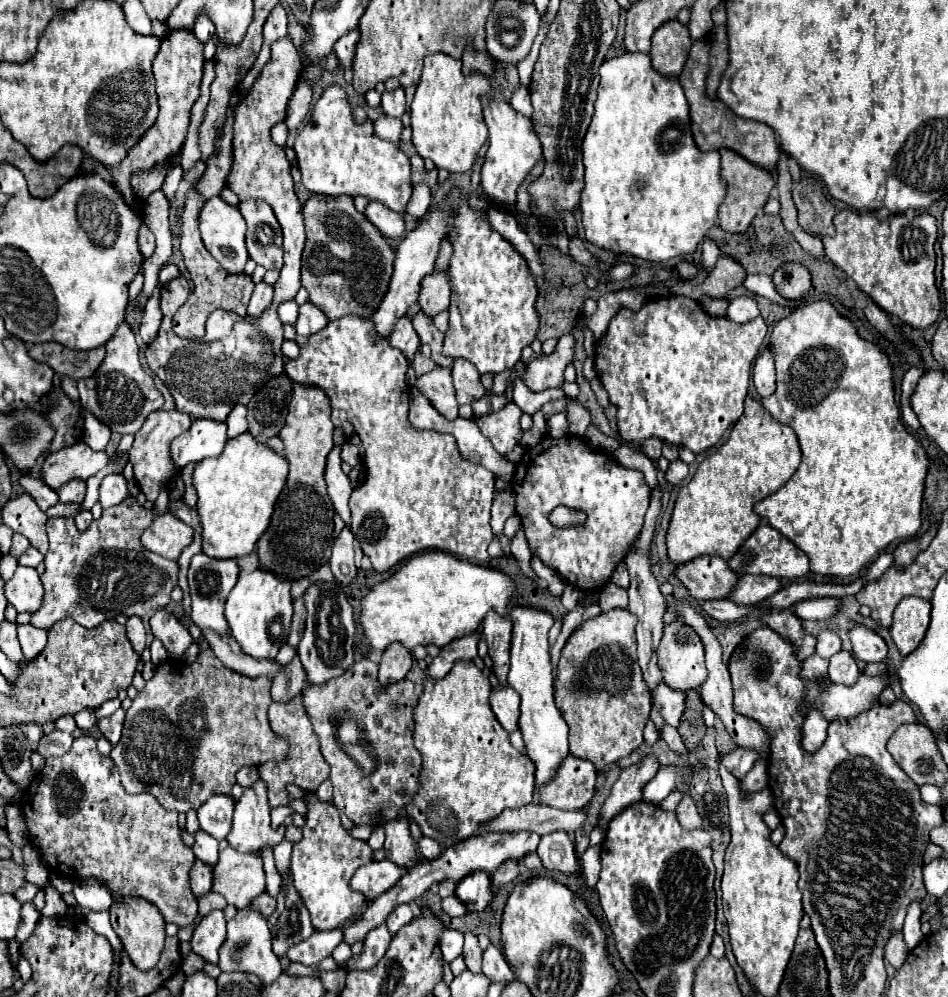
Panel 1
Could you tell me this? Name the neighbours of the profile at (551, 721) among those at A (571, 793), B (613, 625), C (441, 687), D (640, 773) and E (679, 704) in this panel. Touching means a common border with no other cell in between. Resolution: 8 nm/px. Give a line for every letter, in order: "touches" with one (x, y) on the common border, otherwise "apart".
A: touches (555, 775)
B: touches (561, 715)
C: touches (534, 772)
D: apart
E: apart

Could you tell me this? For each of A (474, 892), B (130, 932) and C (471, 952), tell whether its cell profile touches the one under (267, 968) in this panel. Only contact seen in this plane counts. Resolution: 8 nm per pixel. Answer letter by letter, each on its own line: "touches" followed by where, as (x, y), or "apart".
A: apart
B: apart
C: apart

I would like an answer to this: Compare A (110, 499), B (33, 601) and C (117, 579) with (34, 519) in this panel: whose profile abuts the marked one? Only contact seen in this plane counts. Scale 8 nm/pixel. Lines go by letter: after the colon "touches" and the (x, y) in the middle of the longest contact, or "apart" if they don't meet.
A: apart
B: apart
C: touches (47, 537)

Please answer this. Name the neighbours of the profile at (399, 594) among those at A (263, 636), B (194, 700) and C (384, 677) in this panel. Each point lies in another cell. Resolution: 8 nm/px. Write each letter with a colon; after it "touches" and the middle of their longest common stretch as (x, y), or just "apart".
A: apart
B: apart
C: touches (400, 645)

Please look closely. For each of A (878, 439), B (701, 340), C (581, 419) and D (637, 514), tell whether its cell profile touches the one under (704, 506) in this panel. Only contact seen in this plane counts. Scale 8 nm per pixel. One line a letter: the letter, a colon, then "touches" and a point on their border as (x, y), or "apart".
A: touches (795, 469)
B: touches (742, 410)
C: apart
D: apart

